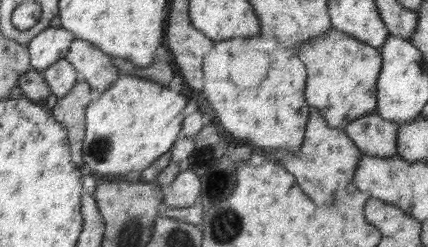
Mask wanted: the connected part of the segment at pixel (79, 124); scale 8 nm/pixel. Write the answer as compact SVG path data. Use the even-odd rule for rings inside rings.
M79 77L74 87L64 97L58 98L53 107L53 116L69 129L69 145L78 165L84 165L86 108L97 97L98 91Z

